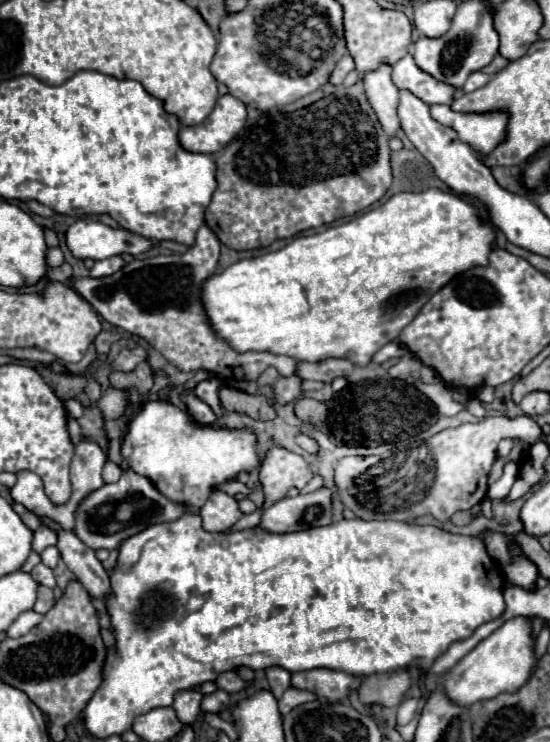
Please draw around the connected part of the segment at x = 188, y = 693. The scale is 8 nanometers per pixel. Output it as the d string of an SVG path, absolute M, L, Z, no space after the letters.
M180 690L180 692L176 692L172 708L176 710L180 722L194 724L200 718L200 714L202 714L200 700L202 700L202 694L198 690Z

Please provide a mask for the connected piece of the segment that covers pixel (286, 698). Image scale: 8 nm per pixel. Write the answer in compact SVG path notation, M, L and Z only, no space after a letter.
M290 686L290 688L284 692L284 696L278 700L278 706L280 706L280 712L282 712L282 714L288 714L294 706L300 706L300 702L312 702L312 700L316 700L316 696L314 696L312 692Z

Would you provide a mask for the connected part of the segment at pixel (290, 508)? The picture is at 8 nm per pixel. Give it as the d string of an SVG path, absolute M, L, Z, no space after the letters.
M318 488L312 494L298 494L294 498L282 498L270 508L262 510L260 524L256 528L274 534L298 532L314 526L326 526L332 522L332 490Z

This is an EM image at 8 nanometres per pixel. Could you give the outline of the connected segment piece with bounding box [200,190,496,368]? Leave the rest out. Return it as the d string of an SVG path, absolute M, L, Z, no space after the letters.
M424 190L420 194L396 194L396 198L390 198L386 204L382 204L374 210L368 210L368 212L364 212L364 214L360 214L344 224L330 226L330 228L316 232L312 236L298 236L290 244L286 244L284 248L280 248L276 252L238 260L238 262L226 266L224 270L220 270L218 274L208 276L202 282L202 296L200 296L202 308L204 308L204 314L210 322L210 328L214 330L214 334L218 338L226 340L226 344L240 354L244 354L244 352L270 352L276 356L294 358L298 362L322 362L326 358L344 358L344 360L350 360L356 368L364 368L372 362L372 356L384 344L398 338L398 334L404 330L404 326L408 326L408 322L412 322L412 318L416 318L416 310L420 310L432 298L432 294L436 294L436 290L440 290L440 286L446 286L456 274L460 274L472 266L488 264L488 254L492 250L496 234L494 234L494 228L488 228L484 224L486 220L488 220L488 214L480 206L474 206L470 200L466 200L464 196L458 196L454 192Z

